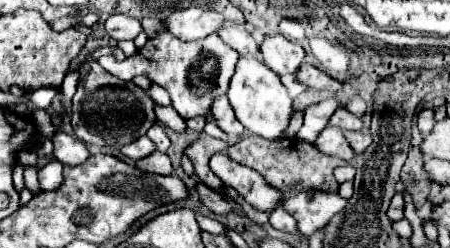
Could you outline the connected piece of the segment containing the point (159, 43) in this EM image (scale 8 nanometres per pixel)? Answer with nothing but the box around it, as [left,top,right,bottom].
[98,32,239,118]

